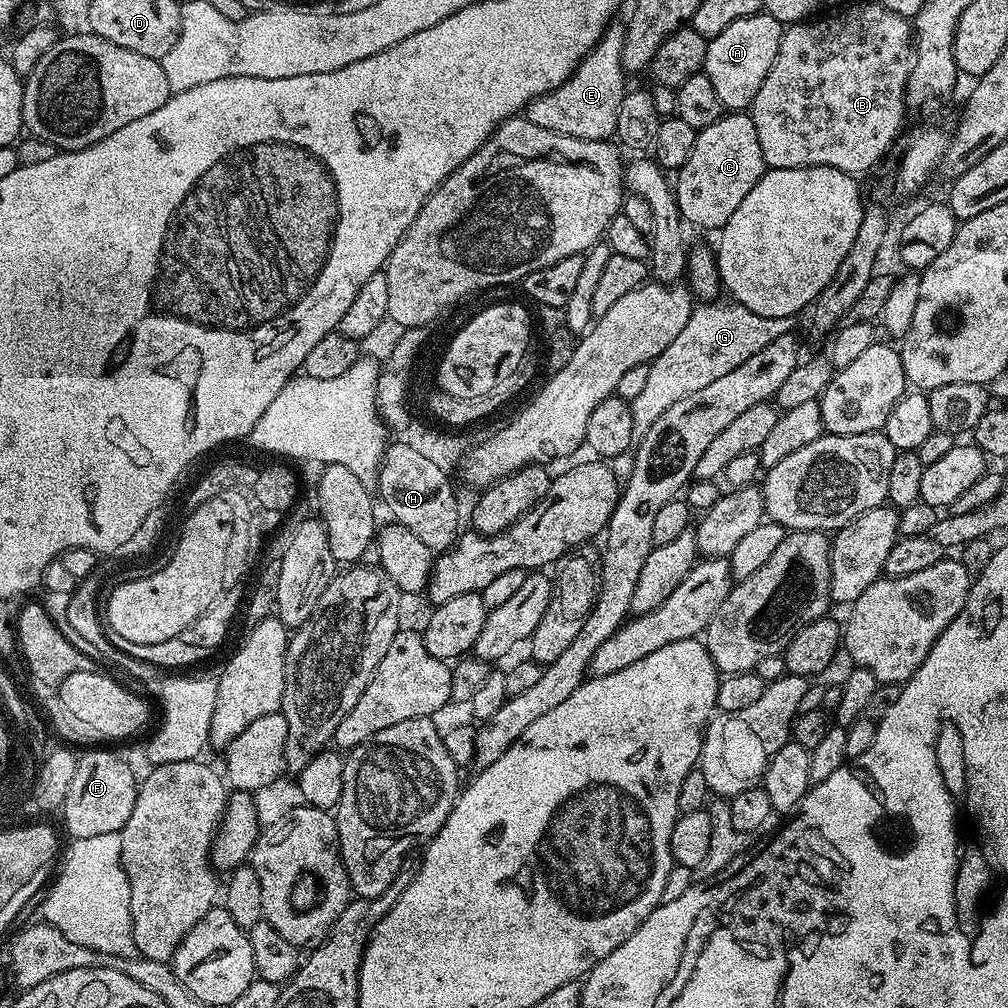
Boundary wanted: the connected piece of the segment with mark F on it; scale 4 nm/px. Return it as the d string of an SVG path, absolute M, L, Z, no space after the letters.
M88 752L76 762L74 778L64 799L64 828L72 840L94 838L97 834L114 834L126 826L130 810L134 810L138 776L120 756L112 752Z

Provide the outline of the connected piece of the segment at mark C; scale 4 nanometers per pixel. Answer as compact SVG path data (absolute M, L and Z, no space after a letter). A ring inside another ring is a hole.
M744 110L722 114L710 126L697 131L690 158L675 173L674 187L681 217L691 227L693 224L696 228L724 228L734 210L742 206L742 198L754 190L765 171L762 142L758 142L758 130L754 130L751 115Z

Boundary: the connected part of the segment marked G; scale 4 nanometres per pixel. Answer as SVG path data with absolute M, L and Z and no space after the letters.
M700 302L693 307L690 314L690 322L682 326L678 338L658 354L658 358L648 365L650 375L646 377L644 389L634 398L632 405L632 417L637 433L643 434L674 406L686 394L695 394L710 382L723 378L751 358L758 354L765 346L770 346L774 338L782 338L782 334L792 332L794 326L793 317L766 318L762 314L754 314L746 310L746 306L735 302L720 304L721 302Z

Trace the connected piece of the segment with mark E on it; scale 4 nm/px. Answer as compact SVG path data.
M613 22L605 28L600 40L588 51L588 56L562 82L562 86L555 88L553 92L548 92L532 101L526 109L526 118L534 122L534 126L542 126L542 130L554 130L554 134L566 134L570 138L579 140L607 140L615 137L616 127L618 126L618 109L622 106L622 98L626 91L624 79L626 73L622 62L622 46L624 45L625 25L619 22Z

